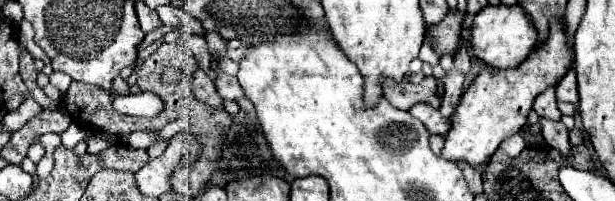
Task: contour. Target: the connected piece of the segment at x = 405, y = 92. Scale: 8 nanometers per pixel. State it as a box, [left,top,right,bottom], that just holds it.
[382,76,440,110]

